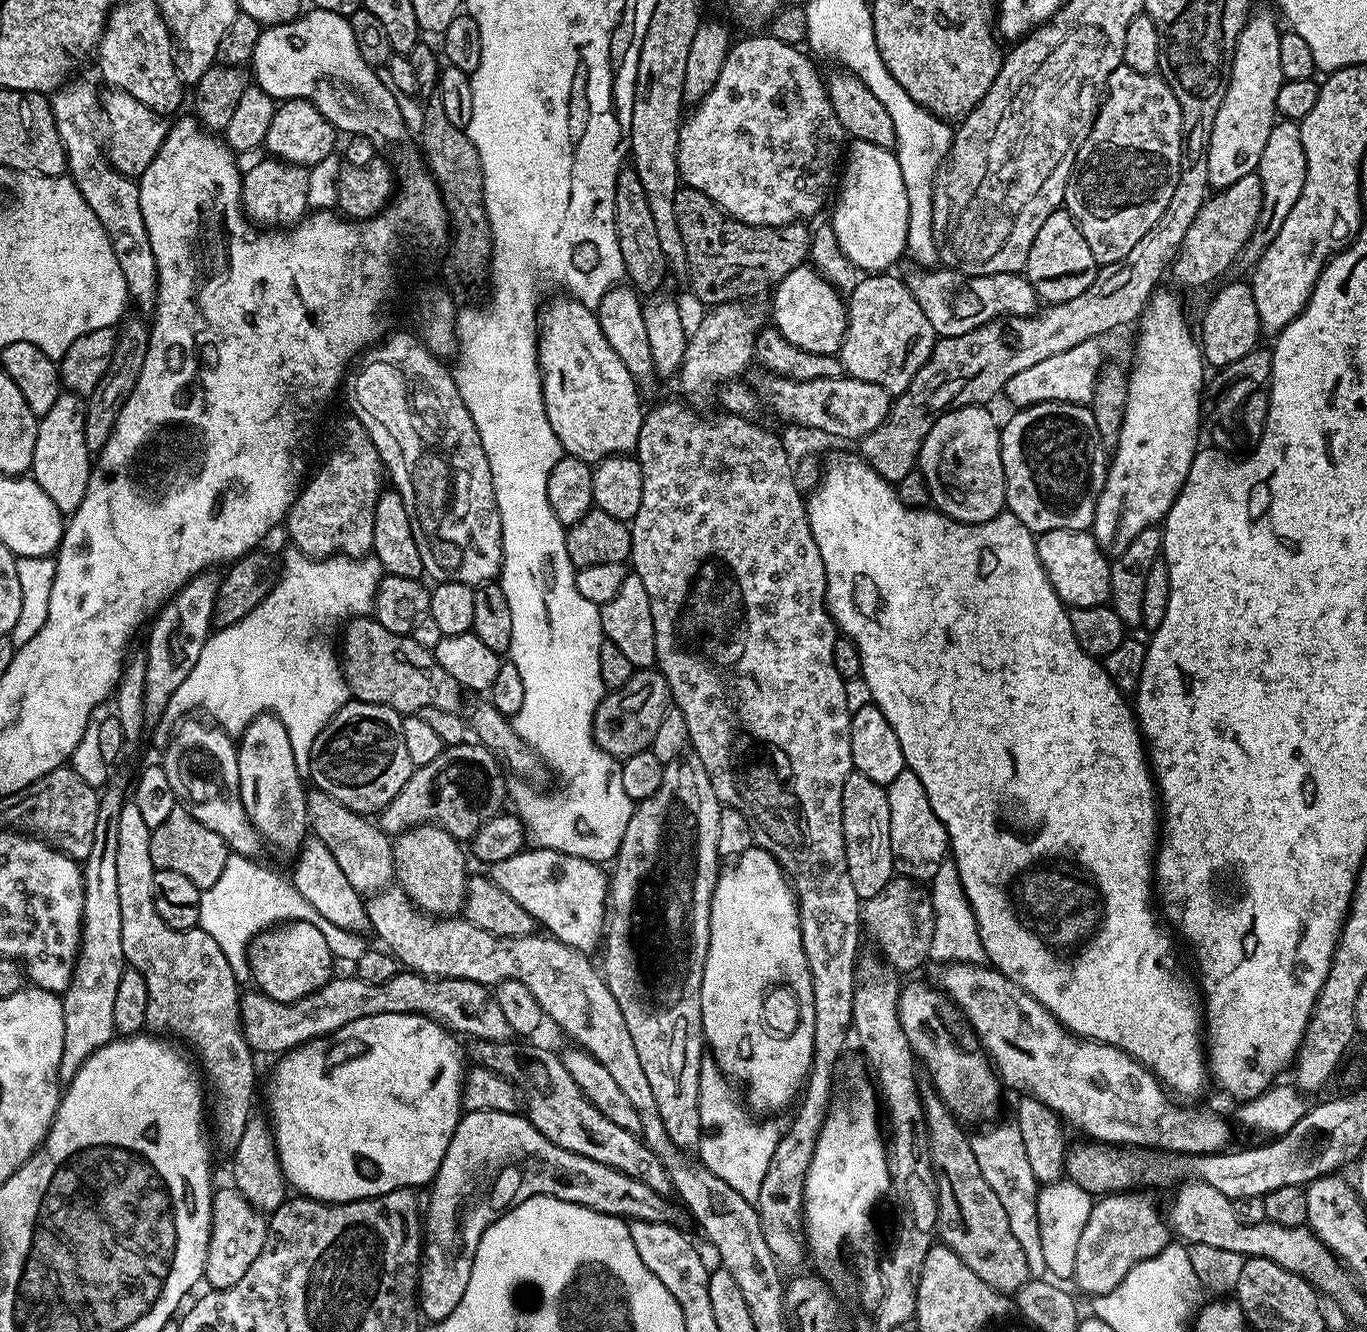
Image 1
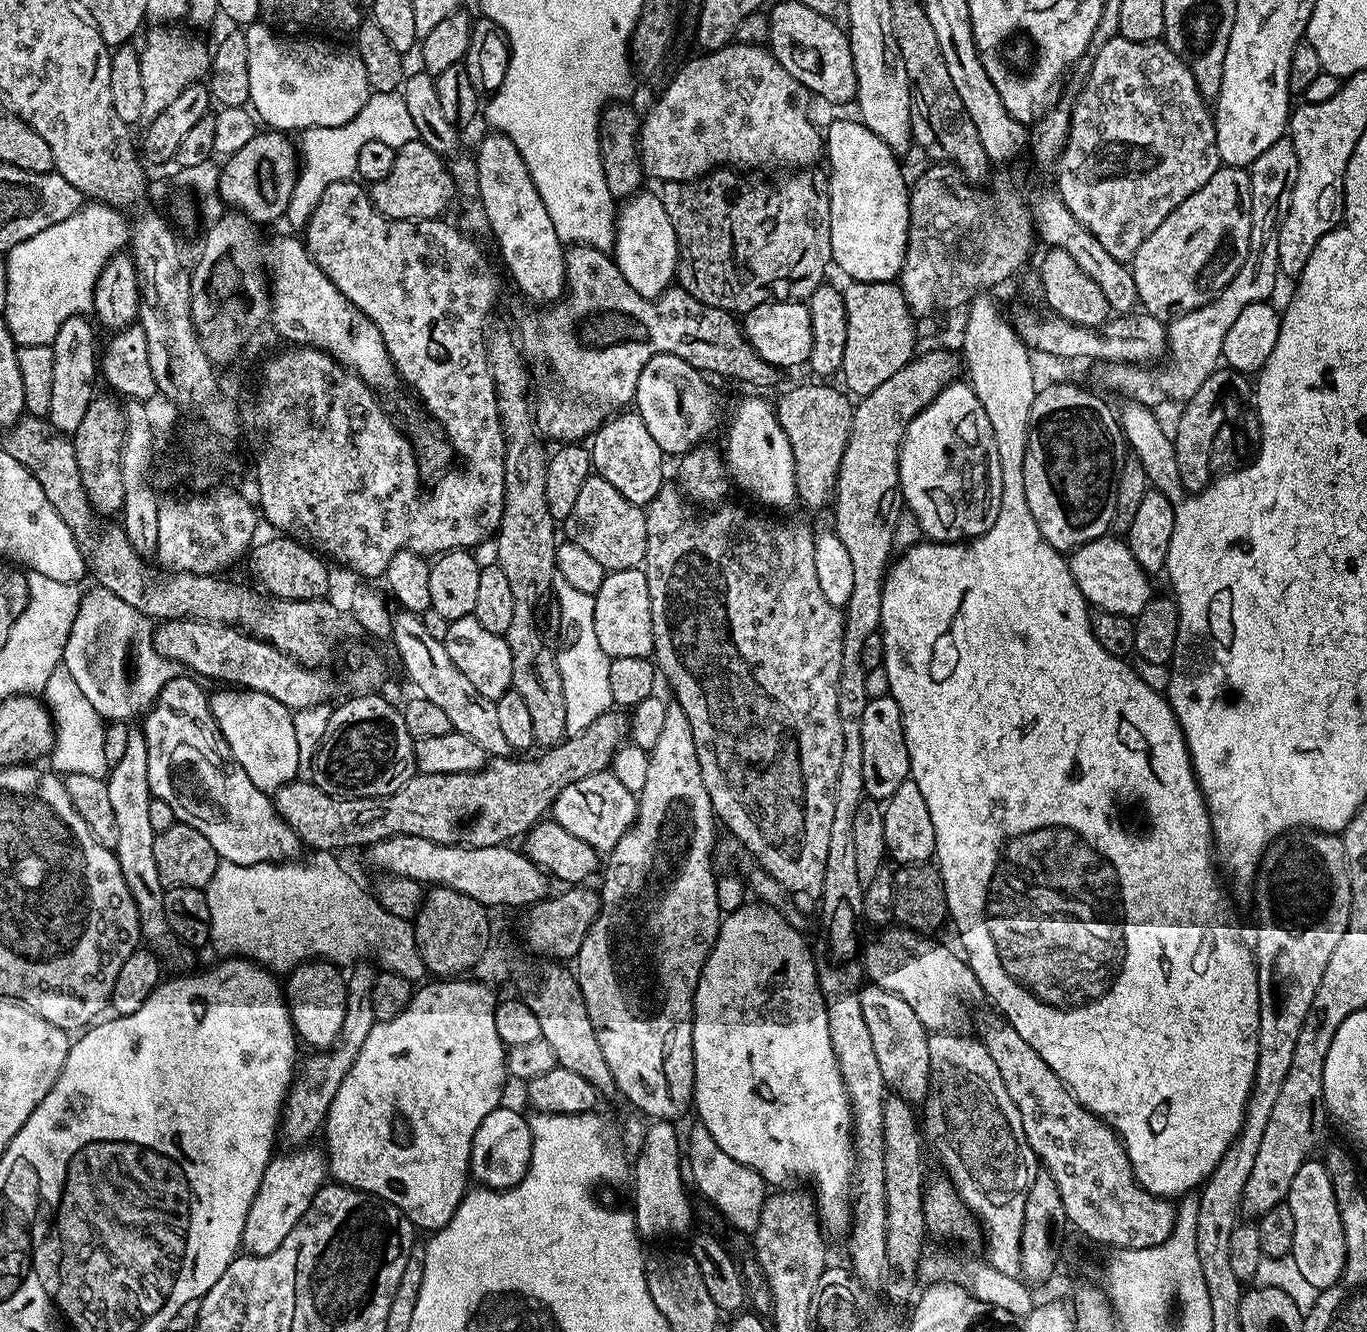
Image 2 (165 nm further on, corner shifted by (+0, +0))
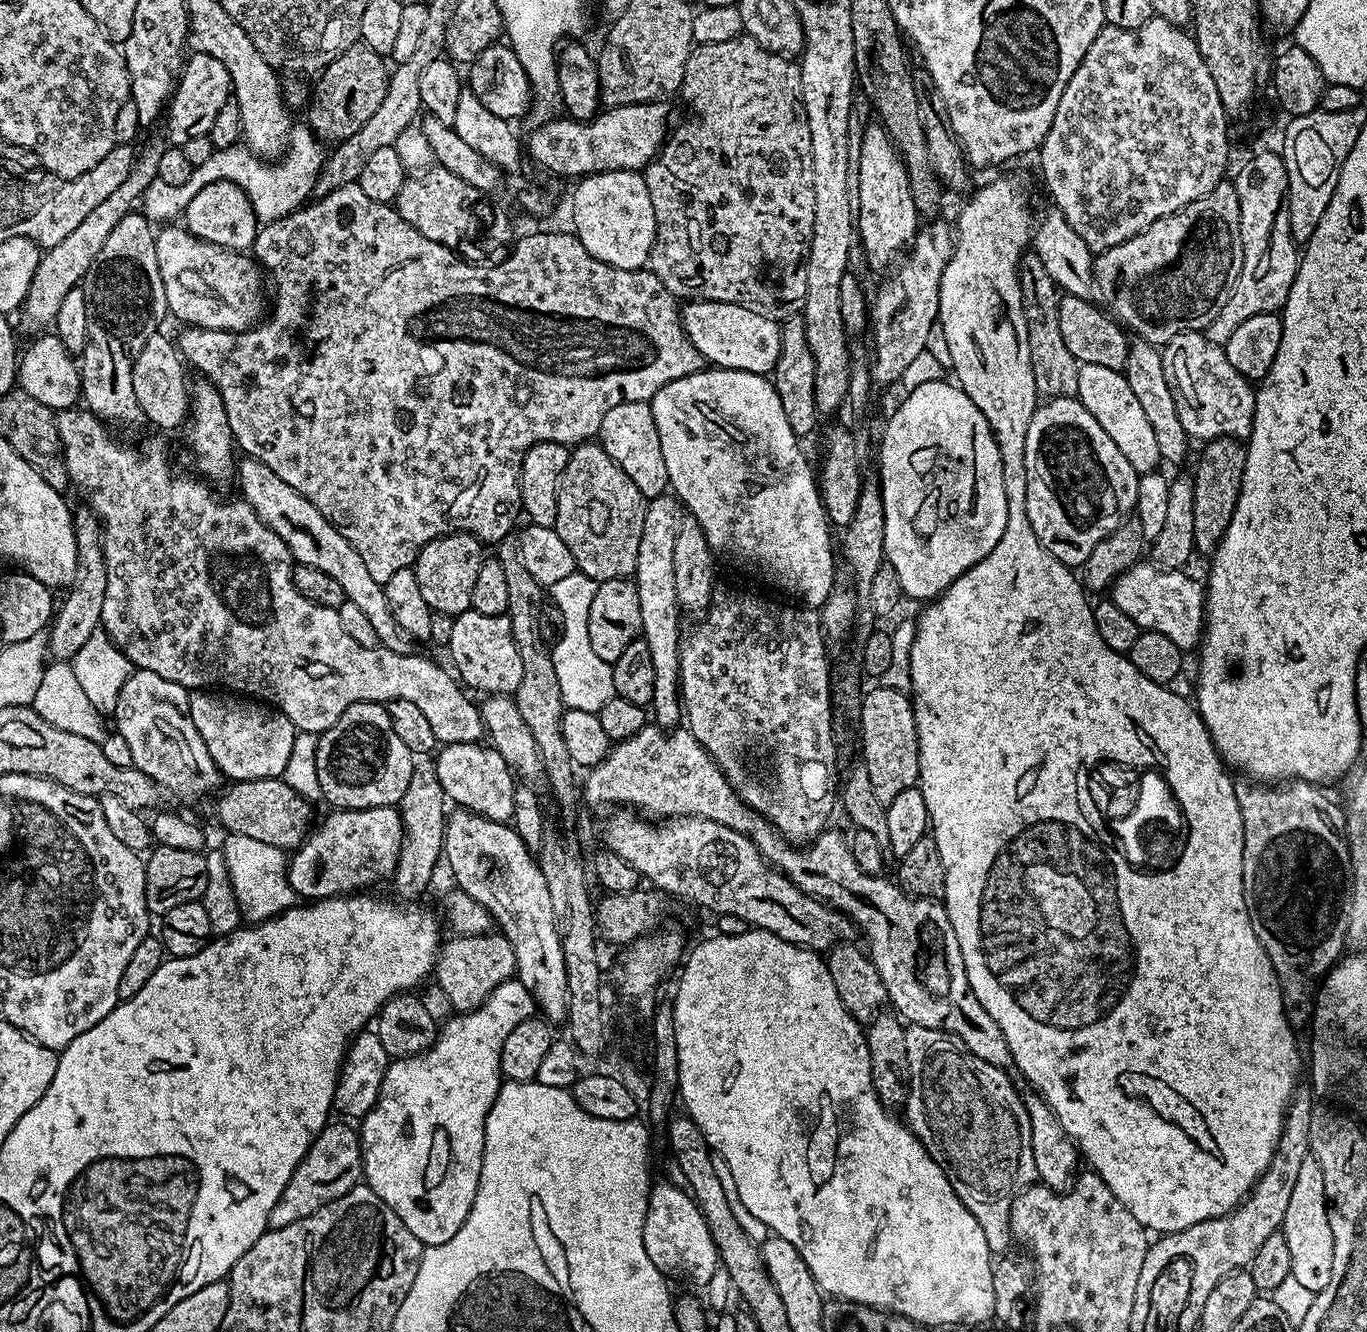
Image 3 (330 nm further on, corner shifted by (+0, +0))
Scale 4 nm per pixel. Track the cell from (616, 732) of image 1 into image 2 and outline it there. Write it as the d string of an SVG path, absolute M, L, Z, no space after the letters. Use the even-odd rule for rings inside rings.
M623 711L603 712L586 730L568 736L554 748L541 751L537 760L512 760L508 756L489 759L476 772L462 774L426 774L420 772L398 790L385 796L331 796L317 784L297 778L274 793L276 812L298 834L301 845L317 852L335 853L336 848L360 848L389 840L395 836L426 838L435 844L453 844L459 848L504 846L512 839L523 837L534 825L545 819L556 795L566 785L590 778L590 774L609 771L614 754L629 739L630 720Z

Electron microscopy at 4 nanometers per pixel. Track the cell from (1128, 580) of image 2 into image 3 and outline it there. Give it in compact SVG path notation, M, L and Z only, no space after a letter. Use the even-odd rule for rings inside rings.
M1141 562L1130 566L1115 580L1110 589L1110 598L1118 610L1122 610L1134 618L1134 622L1141 630L1166 634L1174 646L1182 650L1195 649L1204 635L1204 602L1206 599L1206 588L1192 576L1187 576L1187 571L1178 568L1166 568L1155 562Z

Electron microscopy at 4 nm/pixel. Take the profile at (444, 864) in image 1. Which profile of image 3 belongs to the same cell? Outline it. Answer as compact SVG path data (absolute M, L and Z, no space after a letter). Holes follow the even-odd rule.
M502 934L453 935L451 939L445 939L436 953L434 983L446 990L446 998L450 998L457 1013L472 1012L475 1008L480 1008L490 993L502 986L502 982L515 977L514 946L510 946Z

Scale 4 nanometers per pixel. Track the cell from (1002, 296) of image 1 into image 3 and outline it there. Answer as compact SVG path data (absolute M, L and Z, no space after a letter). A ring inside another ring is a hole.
M1203 331L1174 334L1163 345L1164 369L1174 402L1181 410L1200 408L1200 416L1182 415L1182 430L1193 441L1207 442L1229 436L1244 442L1252 434L1256 388L1226 358L1221 345L1210 342Z

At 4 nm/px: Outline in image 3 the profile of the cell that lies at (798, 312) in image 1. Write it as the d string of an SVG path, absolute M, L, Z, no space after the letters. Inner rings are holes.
M693 300L682 308L684 333L709 365L763 376L771 373L780 353L781 325L773 317L730 302Z

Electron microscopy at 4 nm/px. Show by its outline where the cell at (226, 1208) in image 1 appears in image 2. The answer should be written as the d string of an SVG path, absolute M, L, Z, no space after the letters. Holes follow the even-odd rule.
M300 1146L290 1150L286 1156L273 1155L271 1162L262 1174L262 1182L258 1192L254 1194L254 1202L250 1202L250 1210L246 1214L246 1226L242 1230L240 1243L243 1251L249 1256L265 1256L274 1254L286 1234L294 1230L294 1226L306 1214L312 1205L314 1194L324 1187L329 1179L328 1161L319 1147Z

